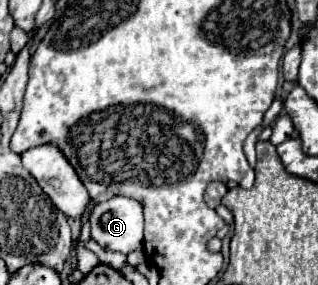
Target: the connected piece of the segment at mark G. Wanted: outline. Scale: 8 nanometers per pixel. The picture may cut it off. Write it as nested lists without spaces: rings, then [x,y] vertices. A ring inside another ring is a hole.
[[[115,196],[99,202],[89,222],[91,240],[105,250],[129,254],[143,246],[143,206],[137,200]]]

